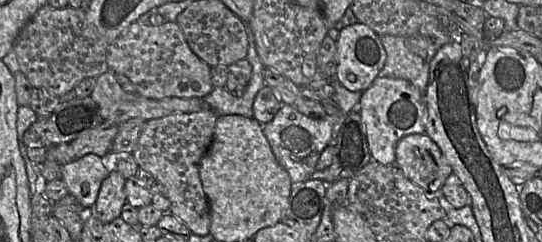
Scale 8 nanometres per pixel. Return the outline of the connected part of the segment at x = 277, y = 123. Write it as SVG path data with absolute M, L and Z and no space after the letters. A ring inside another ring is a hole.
M337 76L332 78L335 94L334 99L339 105L339 112L335 115L326 116L323 119L312 119L300 113L295 107L285 104L281 107L274 119L263 125L263 132L268 139L273 154L278 163L286 170L293 184L309 180L316 171L316 164L323 150L331 144L332 138L336 137L339 125L353 111L360 112L361 91L346 89Z

